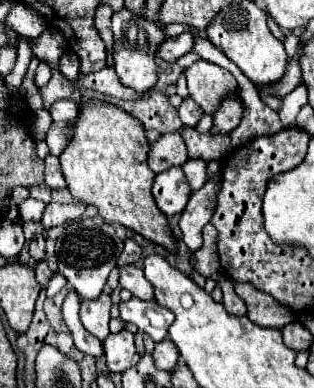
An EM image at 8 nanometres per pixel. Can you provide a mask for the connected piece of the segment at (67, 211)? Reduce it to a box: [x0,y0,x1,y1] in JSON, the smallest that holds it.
[42,202,86,232]

